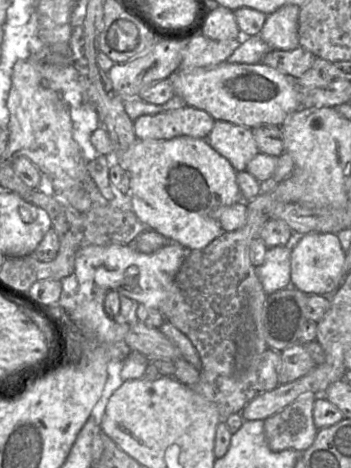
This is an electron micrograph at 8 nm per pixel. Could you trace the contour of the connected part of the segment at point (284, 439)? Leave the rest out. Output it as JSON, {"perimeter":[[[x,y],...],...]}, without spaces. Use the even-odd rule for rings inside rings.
{"perimeter":[[[311,392],[303,393],[264,420],[264,434],[270,450],[304,452],[313,444],[318,430],[313,420],[316,397]]]}

